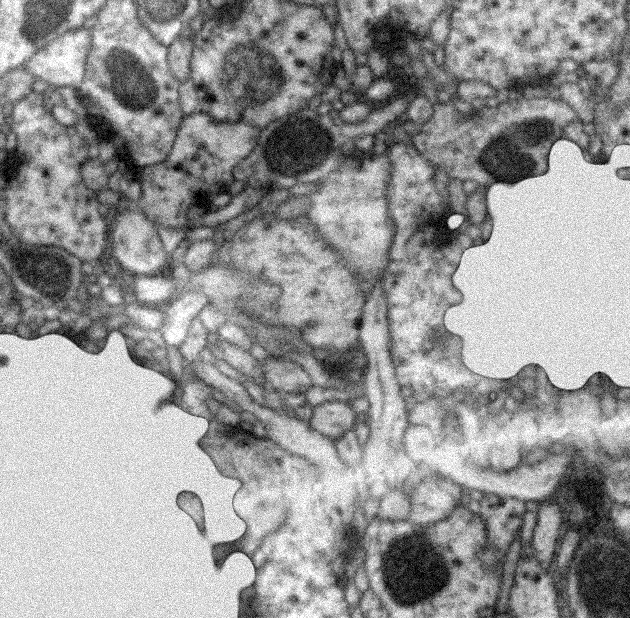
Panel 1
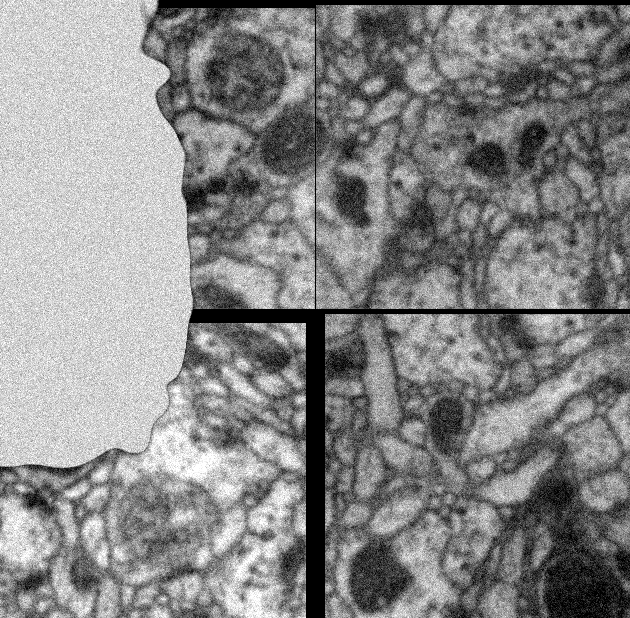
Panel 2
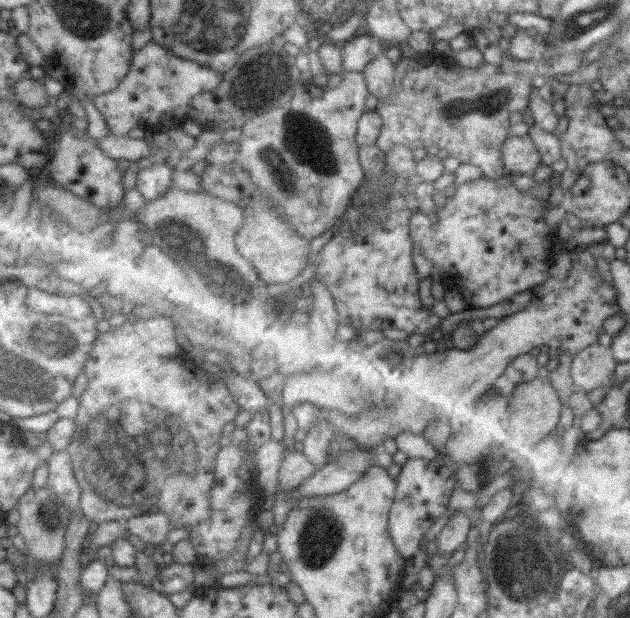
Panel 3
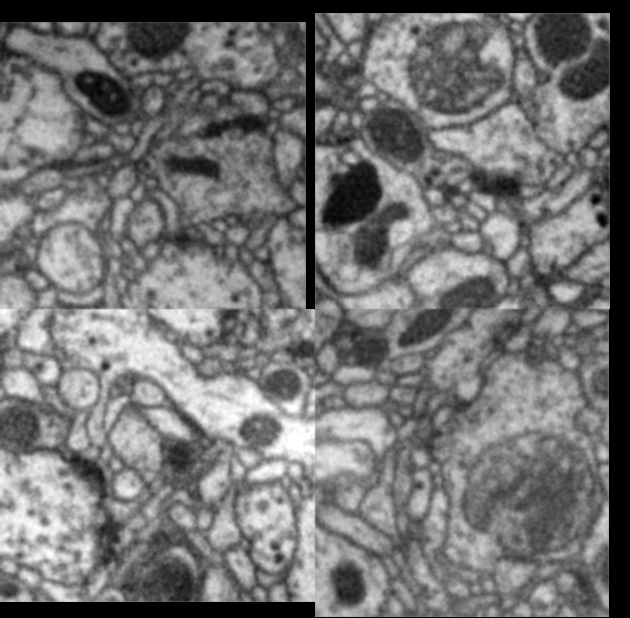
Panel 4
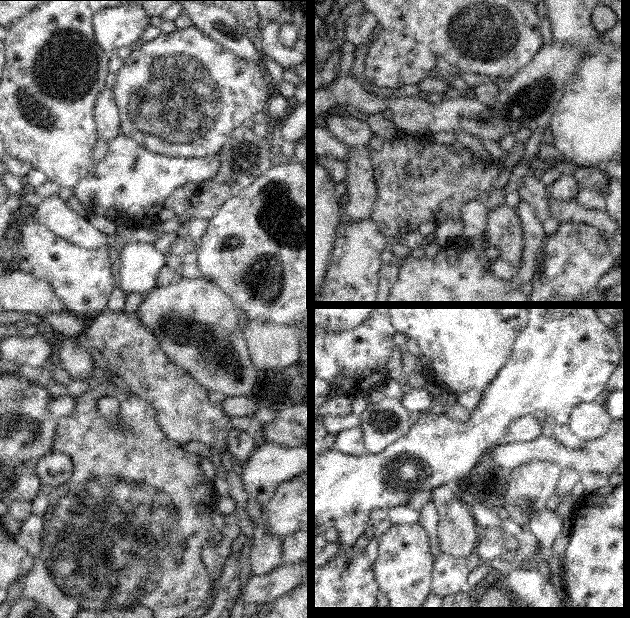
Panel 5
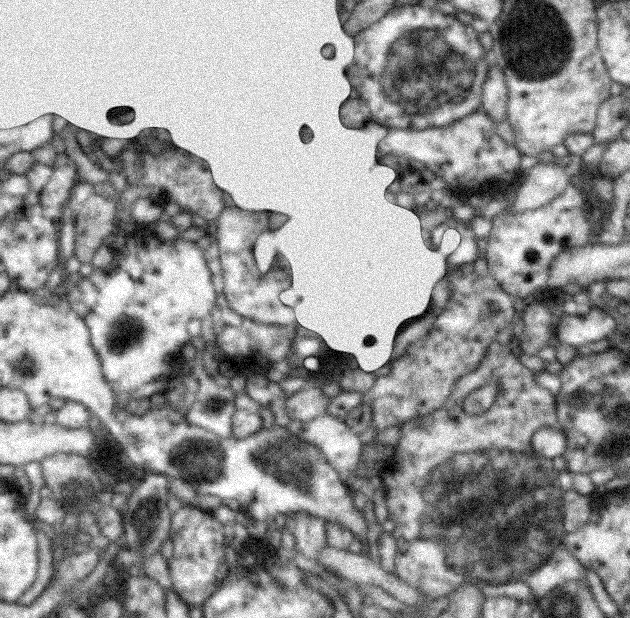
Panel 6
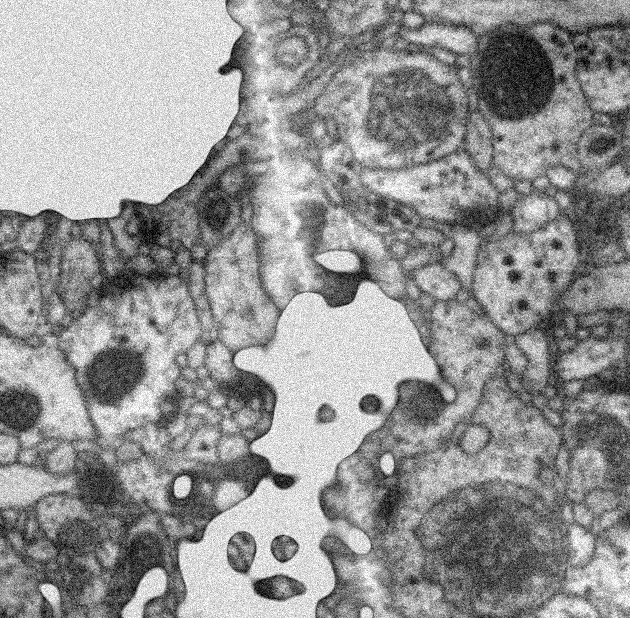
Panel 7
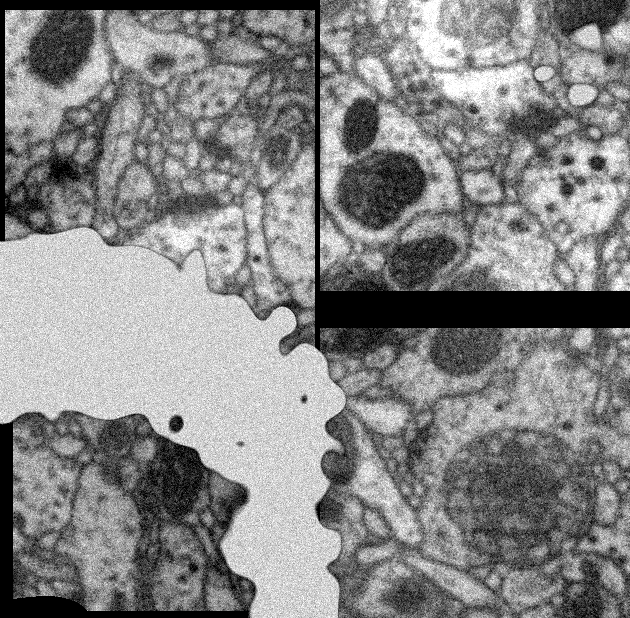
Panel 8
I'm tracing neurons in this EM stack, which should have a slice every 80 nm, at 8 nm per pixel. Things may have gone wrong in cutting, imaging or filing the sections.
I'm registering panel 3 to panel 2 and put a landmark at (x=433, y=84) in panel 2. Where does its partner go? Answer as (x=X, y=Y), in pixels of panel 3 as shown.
(x=400, y=36)

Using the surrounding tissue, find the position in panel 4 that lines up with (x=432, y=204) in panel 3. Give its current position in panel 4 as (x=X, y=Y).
(x=236, y=268)

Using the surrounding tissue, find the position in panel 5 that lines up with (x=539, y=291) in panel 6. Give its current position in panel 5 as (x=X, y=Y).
(x=62, y=317)

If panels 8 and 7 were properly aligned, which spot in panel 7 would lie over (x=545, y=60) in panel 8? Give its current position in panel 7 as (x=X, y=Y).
(x=480, y=149)

